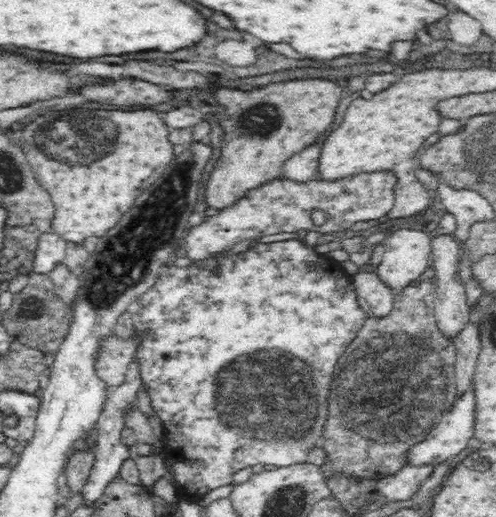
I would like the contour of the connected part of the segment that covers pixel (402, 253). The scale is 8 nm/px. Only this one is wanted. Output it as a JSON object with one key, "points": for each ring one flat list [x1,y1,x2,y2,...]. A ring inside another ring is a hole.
{"points":[[398,230,383,242,385,252,377,274,394,290,400,291,427,268,432,254,432,234,417,230]]}

